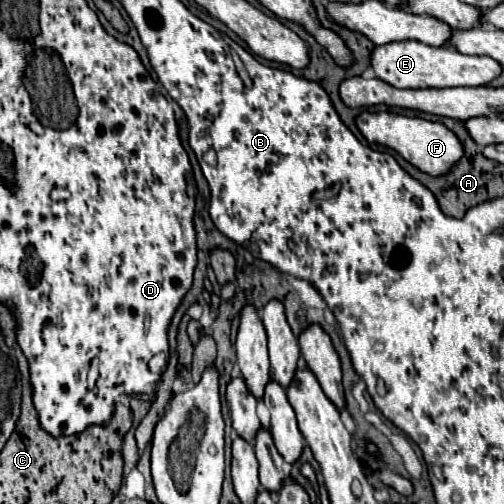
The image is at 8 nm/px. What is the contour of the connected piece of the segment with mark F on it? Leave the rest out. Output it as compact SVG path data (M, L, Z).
M362 112L356 118L356 126L370 144L380 144L380 146L392 148L406 162L410 162L412 166L416 166L418 170L422 170L430 176L442 176L442 174L450 172L450 168L454 164L458 164L458 160L464 156L462 142L442 122L430 122L424 118L400 116L400 114L390 114L390 112L376 112L376 114Z

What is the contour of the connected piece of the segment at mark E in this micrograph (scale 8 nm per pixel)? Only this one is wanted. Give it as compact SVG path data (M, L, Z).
M416 40L392 42L376 46L372 52L372 70L376 78L394 88L456 88L456 86L486 86L502 74L502 66L490 56L466 56L450 46L432 48Z

